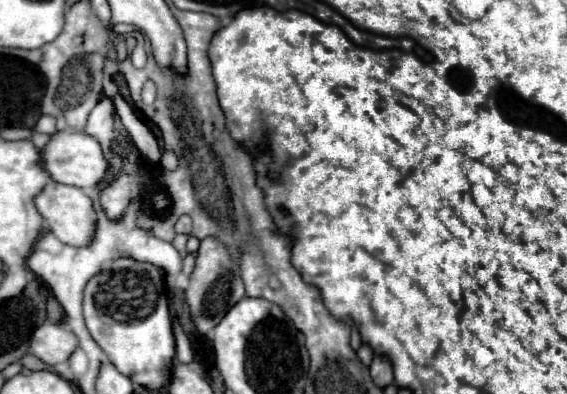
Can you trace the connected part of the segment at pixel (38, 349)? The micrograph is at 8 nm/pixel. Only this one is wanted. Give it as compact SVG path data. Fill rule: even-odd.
M43 322L31 336L29 352L43 360L45 364L53 366L71 356L71 352L77 348L77 340L73 332L63 330L61 324Z

